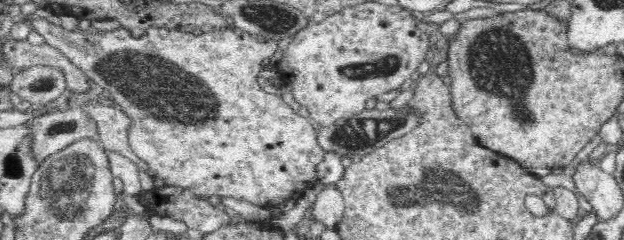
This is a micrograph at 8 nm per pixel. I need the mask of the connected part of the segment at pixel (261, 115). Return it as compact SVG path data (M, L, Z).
M38 18L36 24L38 33L42 35L46 43L68 57L97 88L106 87L109 89L115 103L119 105L119 110L126 116L125 134L128 137L128 145L130 145L132 153L148 167L148 171L152 175L162 179L166 184L186 189L194 199L205 200L213 195L220 196L220 198L231 197L268 208L270 206L282 207L288 200L295 200L304 193L307 185L316 182L318 165L324 161L324 158L323 147L318 141L317 132L312 128L312 122L296 114L278 93L270 93L270 91L262 89L256 80L258 73L262 71L260 67L262 61L272 57L275 50L280 47L276 39L262 42L257 37L238 28L218 28L216 25L210 31L204 29L201 32L184 32L183 30L149 26L142 35L132 35L128 29L122 26L112 31L66 30L62 26L50 23L46 18Z

